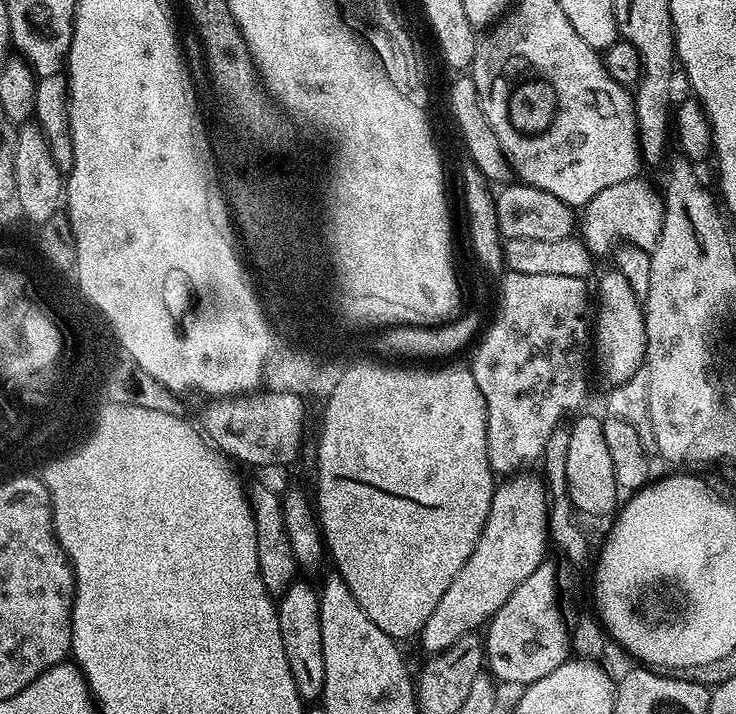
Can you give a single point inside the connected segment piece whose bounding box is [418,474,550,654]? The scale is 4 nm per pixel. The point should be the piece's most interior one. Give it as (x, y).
(511, 546)

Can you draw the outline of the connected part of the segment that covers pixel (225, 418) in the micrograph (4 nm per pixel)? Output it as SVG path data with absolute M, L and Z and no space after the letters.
M266 390L215 399L204 414L203 435L225 457L236 458L252 468L287 465L297 456L302 442L304 404L301 398L295 392Z

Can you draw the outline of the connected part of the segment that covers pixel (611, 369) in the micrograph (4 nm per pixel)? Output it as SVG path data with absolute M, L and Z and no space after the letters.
M610 270L610 273L603 276L598 288L600 302L598 308L598 318L594 320L594 358L599 362L598 366L605 378L612 384L629 380L634 373L641 371L645 354L645 324L643 307L640 301L630 288L626 278L617 270Z

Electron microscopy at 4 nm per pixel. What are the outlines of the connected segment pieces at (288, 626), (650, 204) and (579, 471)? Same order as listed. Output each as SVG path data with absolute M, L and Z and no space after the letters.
M298 578L292 581L281 593L277 601L279 629L282 631L282 644L286 658L290 662L291 674L301 695L310 697L323 693L325 684L322 632L320 630L319 593L308 583Z
M633 178L618 182L618 186L606 186L590 202L584 205L578 216L578 232L593 257L600 258L613 251L621 242L651 250L656 244L664 221L664 201L646 181Z
M577 415L571 421L573 422L572 429L568 432L568 441L563 445L566 450L568 499L577 513L585 512L588 516L604 516L617 507L618 489L614 478L614 466L610 462L606 434L602 434L603 419L599 415L597 417L584 415Z

